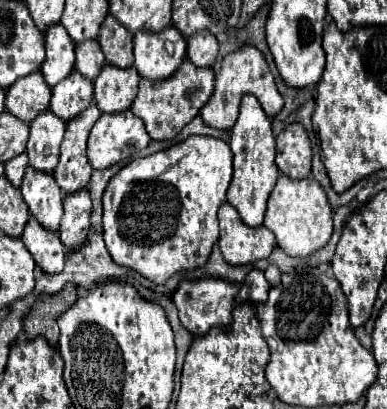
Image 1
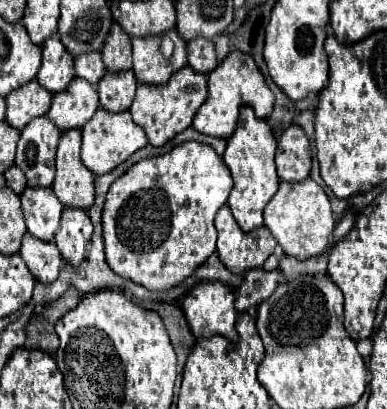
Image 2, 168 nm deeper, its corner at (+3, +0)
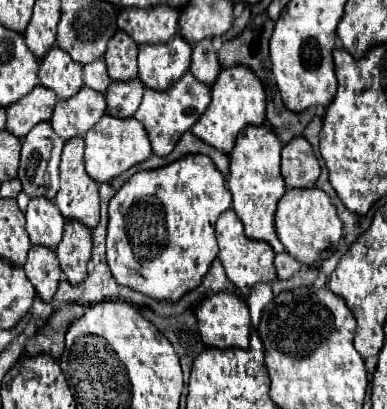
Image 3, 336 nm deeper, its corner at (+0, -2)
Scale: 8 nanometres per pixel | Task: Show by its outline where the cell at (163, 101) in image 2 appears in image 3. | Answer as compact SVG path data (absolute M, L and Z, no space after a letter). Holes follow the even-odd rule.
M186 71L186 75L182 75L182 79L166 91L154 91L146 87L142 103L134 117L148 131L148 137L152 141L152 151L156 155L168 155L178 143L178 139L200 119L208 103L210 103L210 87L206 83L200 83L194 75L190 75L190 71Z

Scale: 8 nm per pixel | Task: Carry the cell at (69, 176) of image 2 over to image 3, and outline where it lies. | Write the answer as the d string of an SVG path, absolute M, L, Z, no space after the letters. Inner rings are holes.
M74 137L64 145L56 205L66 219L78 219L86 227L96 227L100 219L98 183L84 171L82 137Z

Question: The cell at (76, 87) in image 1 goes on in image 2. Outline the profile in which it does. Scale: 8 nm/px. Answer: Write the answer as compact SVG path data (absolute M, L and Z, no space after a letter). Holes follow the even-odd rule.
M75 77L65 91L53 95L53 103L47 117L55 123L59 131L69 131L81 129L97 109L97 89L91 83Z

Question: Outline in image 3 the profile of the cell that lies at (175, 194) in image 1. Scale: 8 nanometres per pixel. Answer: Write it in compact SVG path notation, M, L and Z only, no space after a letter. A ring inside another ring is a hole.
M186 155L158 169L144 169L132 175L108 205L106 259L114 279L154 299L178 301L186 291L198 287L210 263L218 255L216 219L230 209L232 195L214 161L208 155Z

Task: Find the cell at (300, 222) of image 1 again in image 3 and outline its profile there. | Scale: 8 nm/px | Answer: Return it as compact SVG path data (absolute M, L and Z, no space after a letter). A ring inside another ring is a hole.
M318 187L286 189L284 197L278 201L274 227L286 251L292 257L296 257L302 265L310 265L334 253L338 249L338 241L342 239L342 221L336 215L336 207L332 205L330 197Z

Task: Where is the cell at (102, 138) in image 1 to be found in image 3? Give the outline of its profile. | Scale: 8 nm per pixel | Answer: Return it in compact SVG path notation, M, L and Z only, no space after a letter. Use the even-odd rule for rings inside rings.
M104 115L84 137L86 141L86 149L84 149L84 161L86 161L86 173L96 179L98 183L106 183L118 175L122 175L126 169L130 169L132 165L146 161L152 155L152 147L150 147L150 139L148 133L144 129L144 125L140 121L136 121L134 117L128 119L120 119L120 117L112 117L112 115Z

